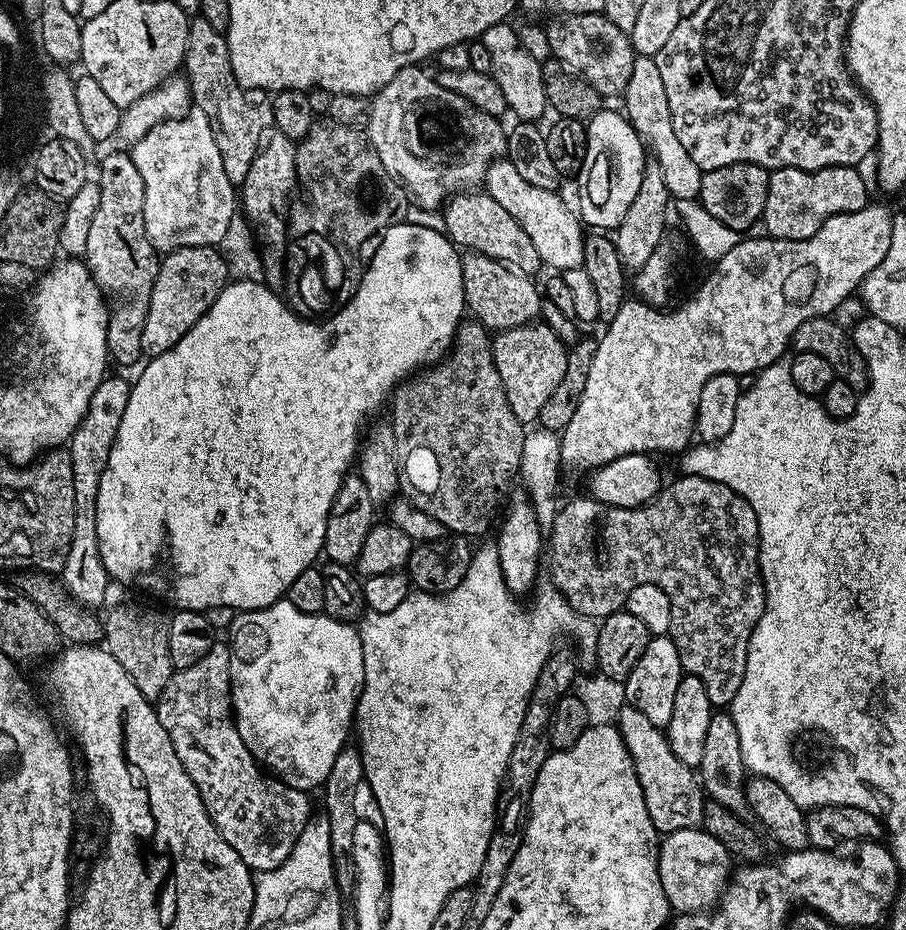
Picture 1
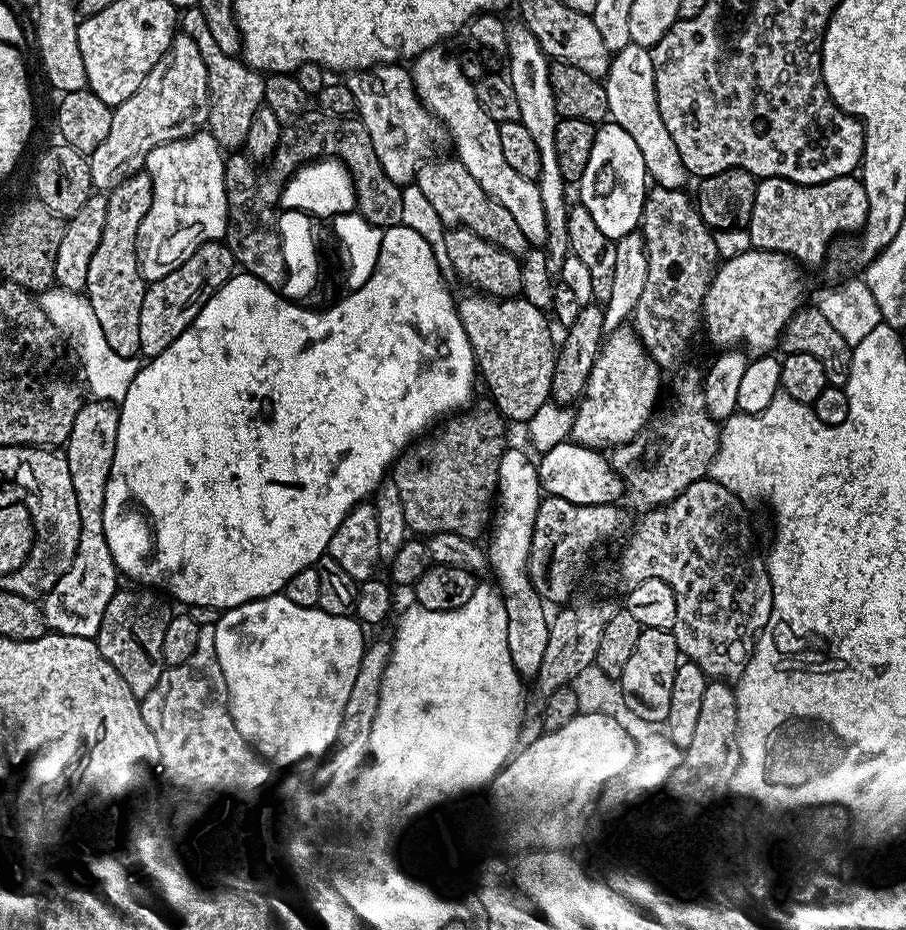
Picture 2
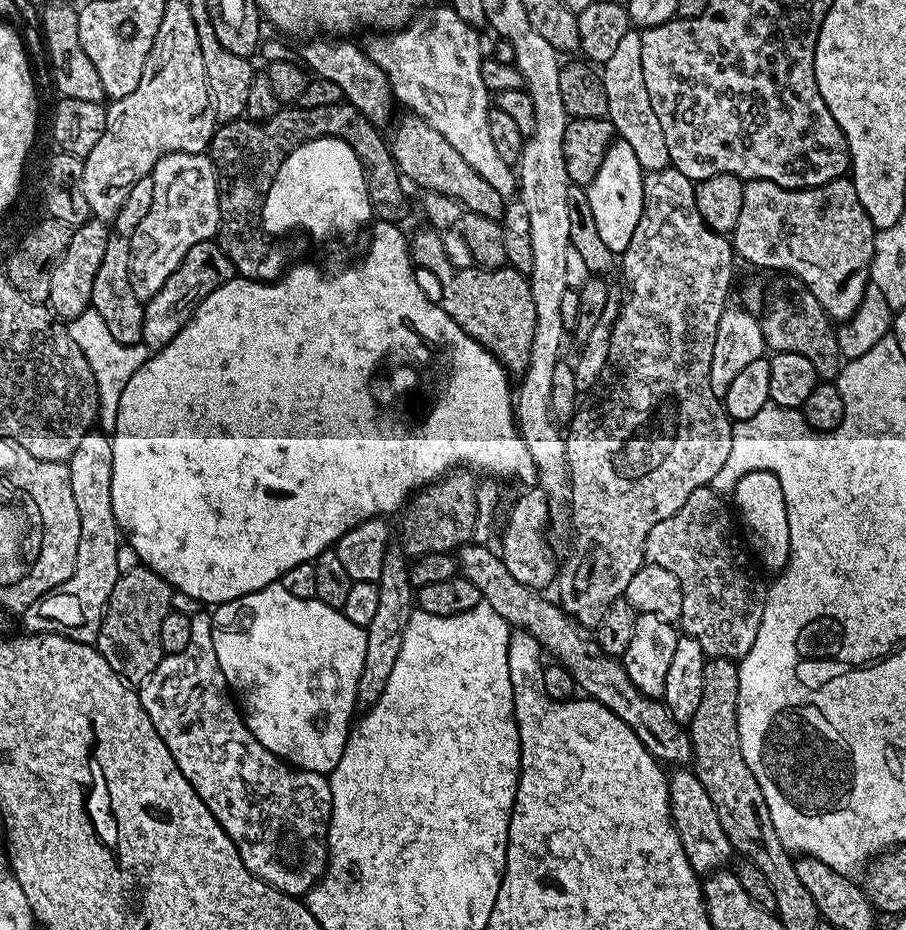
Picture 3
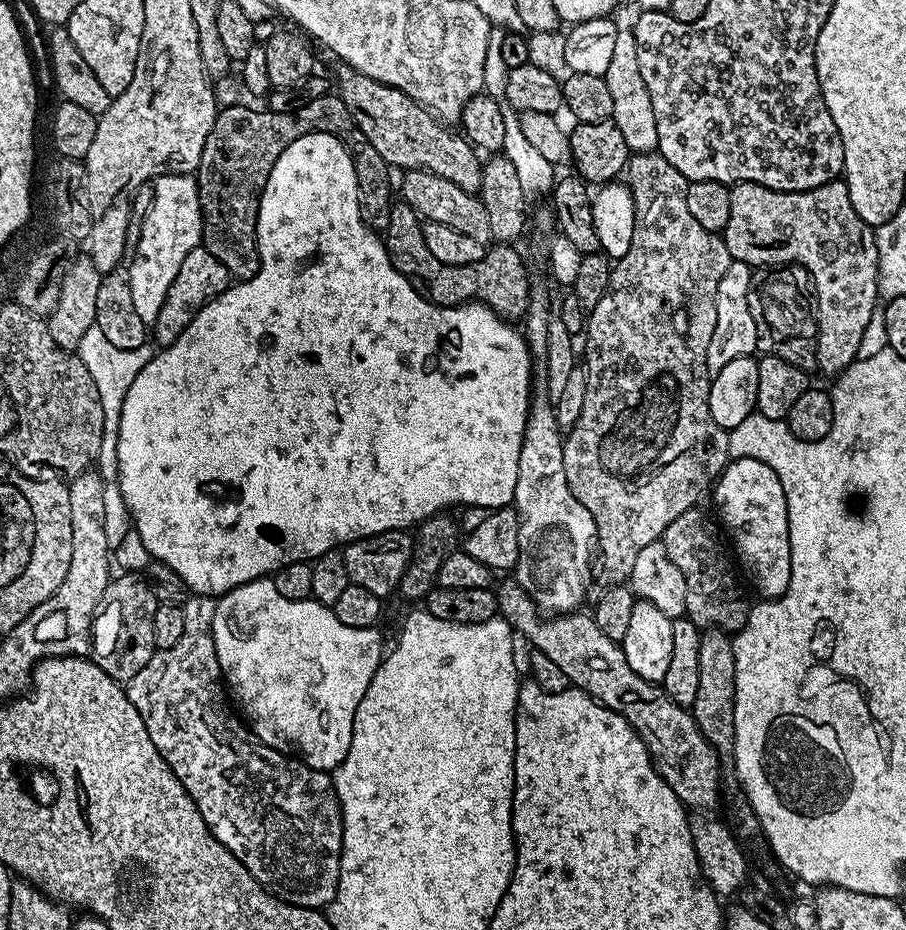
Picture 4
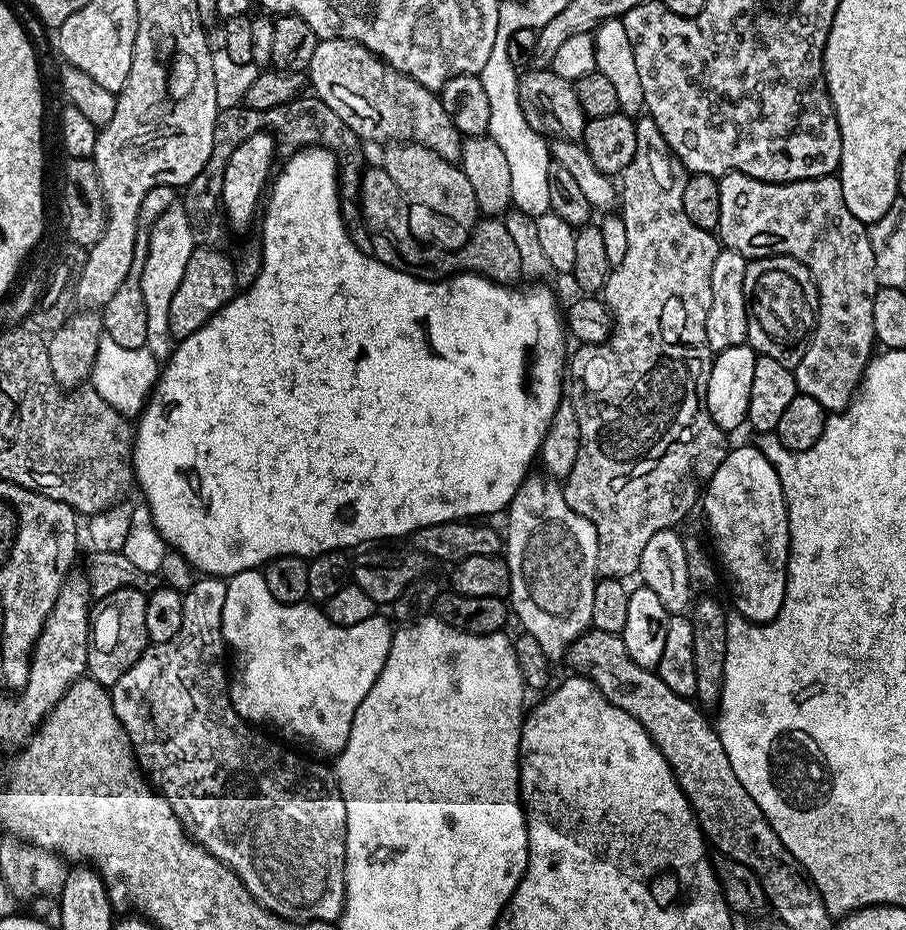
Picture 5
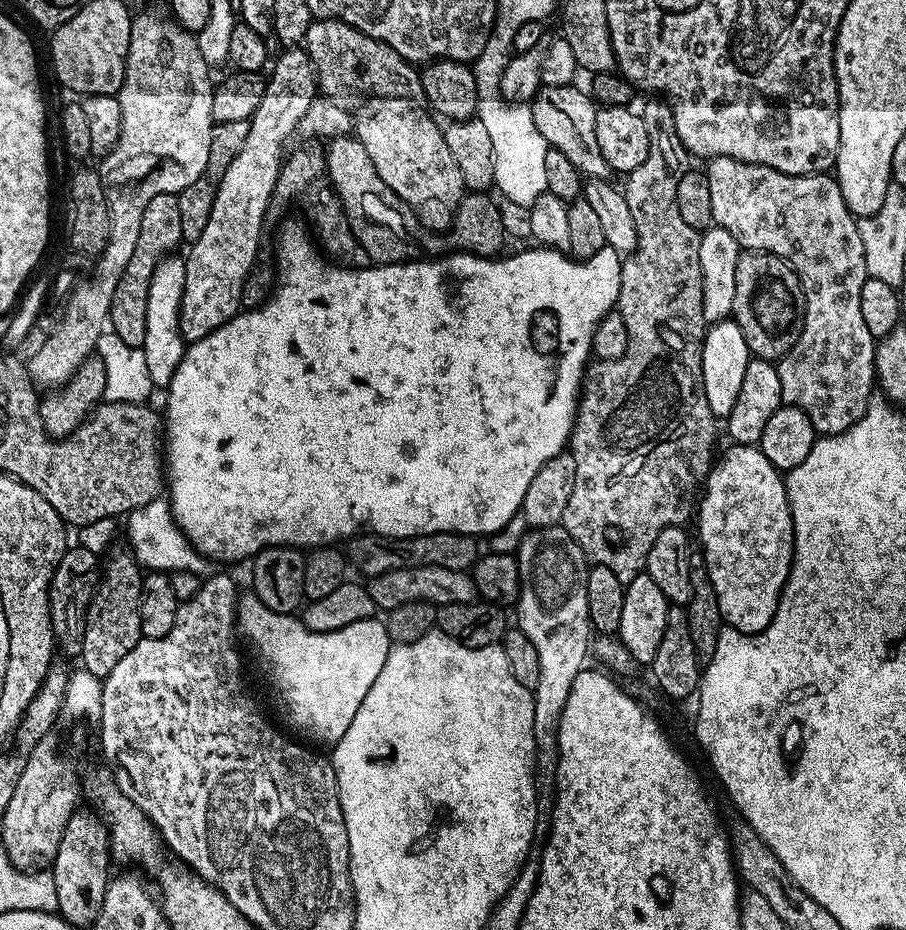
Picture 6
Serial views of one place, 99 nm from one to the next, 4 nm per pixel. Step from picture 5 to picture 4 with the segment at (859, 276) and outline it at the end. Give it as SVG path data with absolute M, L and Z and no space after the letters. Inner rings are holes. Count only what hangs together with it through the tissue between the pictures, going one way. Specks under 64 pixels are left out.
M837 178L817 188L811 188L805 192L775 192L761 184L741 180L731 185L730 194L730 222L726 222L723 230L723 238L730 250L733 260L741 260L753 266L783 266L785 264L799 264L808 271L812 277L814 299L818 313L818 331L816 334L816 368L824 371L829 378L835 377L844 371L853 360L861 355L860 343L864 340L864 331L872 324L872 311L876 308L878 293L876 283L878 282L878 246L876 245L876 233L873 225L864 219L861 209L854 202L850 202L850 190L843 179Z

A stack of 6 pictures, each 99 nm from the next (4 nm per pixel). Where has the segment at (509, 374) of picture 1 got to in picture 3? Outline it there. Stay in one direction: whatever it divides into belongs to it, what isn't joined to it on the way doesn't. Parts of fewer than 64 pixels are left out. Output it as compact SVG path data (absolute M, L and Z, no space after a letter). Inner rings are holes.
M427 227L411 235L409 252L417 267L422 266L438 280L440 307L458 322L467 336L487 348L509 373L523 373L530 358L530 342L534 342L535 308L529 277L511 266L456 268L444 252L441 233L435 227Z

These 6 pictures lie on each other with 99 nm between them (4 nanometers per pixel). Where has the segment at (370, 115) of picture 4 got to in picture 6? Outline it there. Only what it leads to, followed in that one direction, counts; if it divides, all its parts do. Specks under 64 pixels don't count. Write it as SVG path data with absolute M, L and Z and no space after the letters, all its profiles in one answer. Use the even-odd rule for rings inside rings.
M313 19L310 30L306 30L303 49L312 60L316 71L316 82L321 89L340 88L345 84L356 92L368 92L369 97L385 100L412 102L421 95L420 72L409 61L403 60L390 46L381 40L362 34L354 26L341 20Z

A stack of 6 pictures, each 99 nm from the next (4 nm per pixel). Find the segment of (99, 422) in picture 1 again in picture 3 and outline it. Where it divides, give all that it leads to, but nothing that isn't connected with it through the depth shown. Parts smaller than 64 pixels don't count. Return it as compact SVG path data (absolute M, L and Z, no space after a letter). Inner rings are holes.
M93 430L78 442L78 450L66 461L70 474L70 490L74 490L74 502L78 506L78 558L74 574L66 578L43 600L22 613L24 632L28 634L58 634L83 644L95 645L96 635L104 621L108 599L120 577L118 550L122 533L114 518L114 506L110 498L110 482L114 454L111 435Z

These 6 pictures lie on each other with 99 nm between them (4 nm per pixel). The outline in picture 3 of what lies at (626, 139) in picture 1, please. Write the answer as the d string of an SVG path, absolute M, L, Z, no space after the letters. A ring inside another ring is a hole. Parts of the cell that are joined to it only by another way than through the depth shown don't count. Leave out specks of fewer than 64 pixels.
M616 138L613 139L602 166L598 166L594 182L586 186L590 198L590 211L594 213L598 234L604 239L606 246L610 246L613 254L622 254L626 246L630 246L630 238L634 238L638 218L642 218L644 173L644 169L638 166L638 158L634 158L634 150L630 150L626 141Z

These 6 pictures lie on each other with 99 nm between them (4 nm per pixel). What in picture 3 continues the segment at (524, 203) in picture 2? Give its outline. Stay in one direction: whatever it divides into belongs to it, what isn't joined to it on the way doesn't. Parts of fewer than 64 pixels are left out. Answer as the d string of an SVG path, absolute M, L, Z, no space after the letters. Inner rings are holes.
M444 3L437 8L429 6L423 9L413 16L405 27L389 31L387 34L373 35L376 37L366 45L366 51L370 59L385 72L395 99L401 105L404 103L408 107L405 109L411 115L420 116L427 124L434 126L434 130L438 130L438 134L442 134L442 138L446 138L446 142L450 142L450 146L454 146L454 150L458 150L458 154L466 158L469 166L474 166L474 170L478 170L478 174L482 174L482 178L486 178L486 182L490 182L490 186L498 190L498 194L512 198L518 192L517 173L509 164L502 162L494 141L490 139L490 93L486 82L482 82L480 35L477 29L462 22L455 10Z

